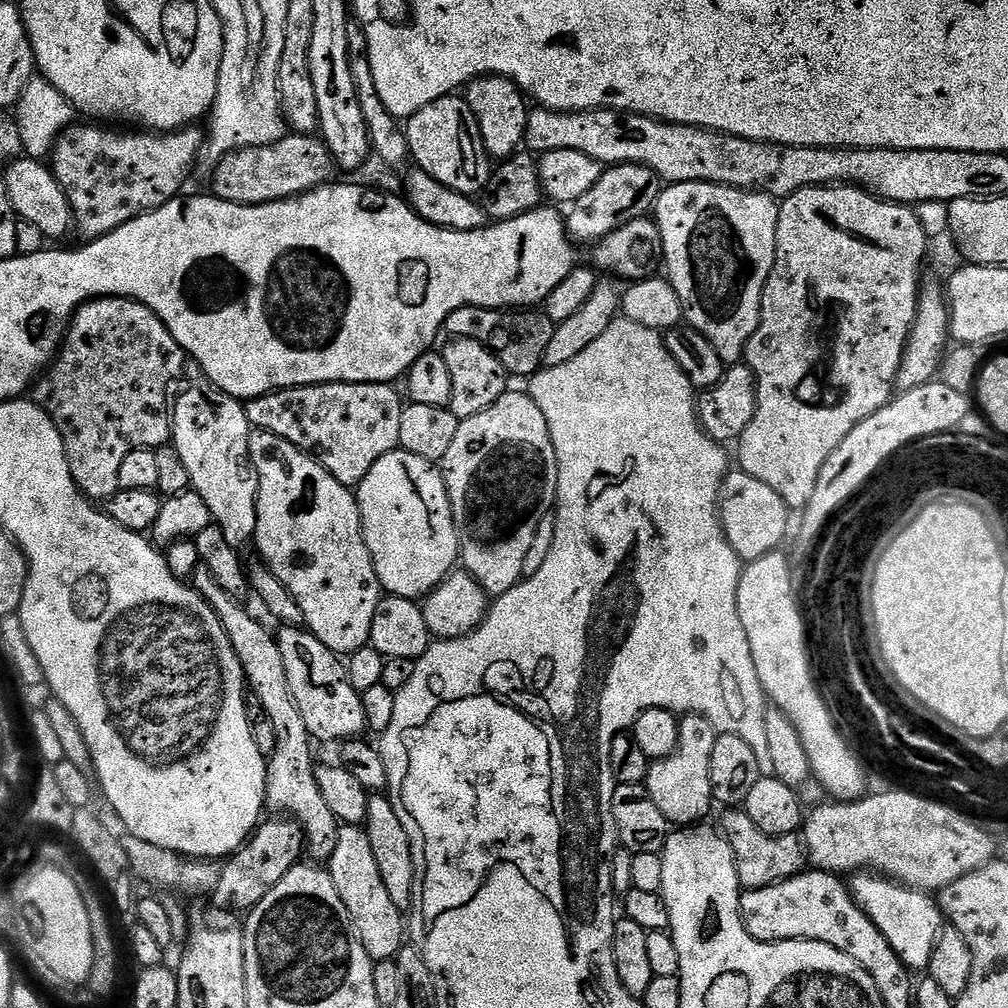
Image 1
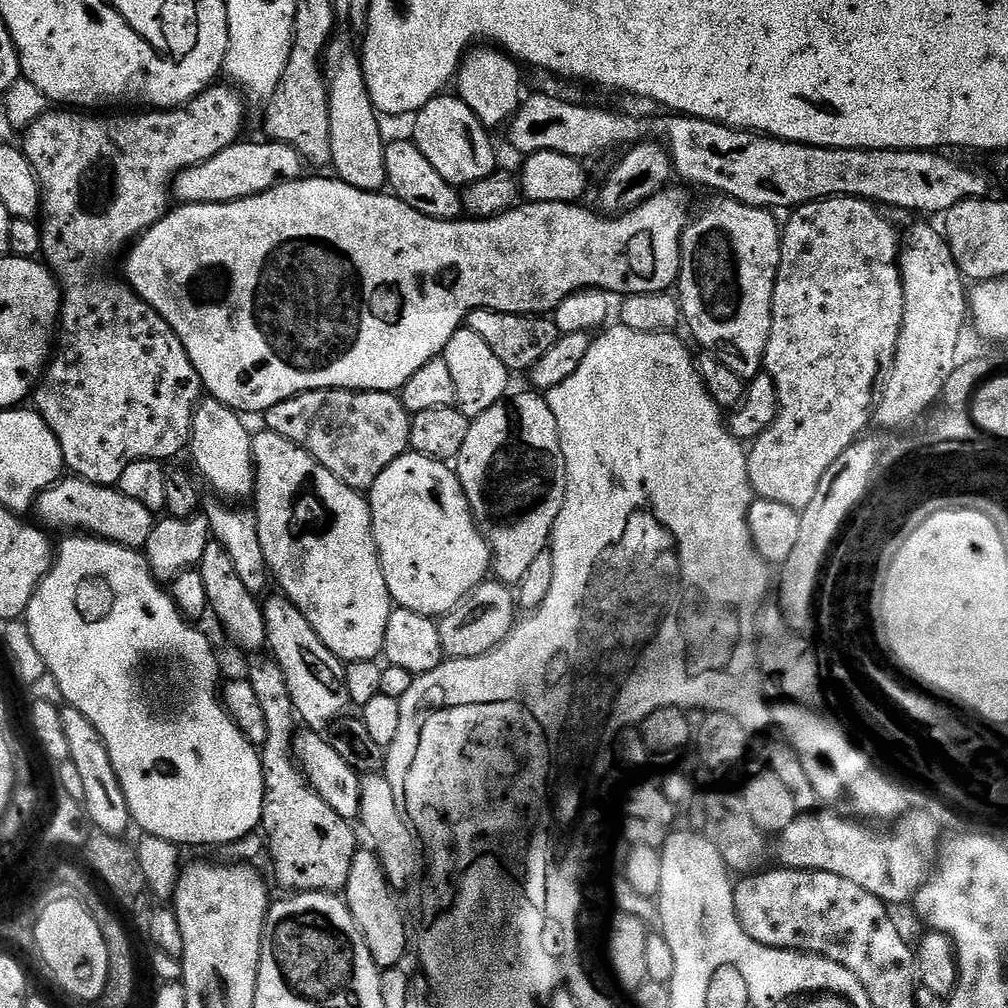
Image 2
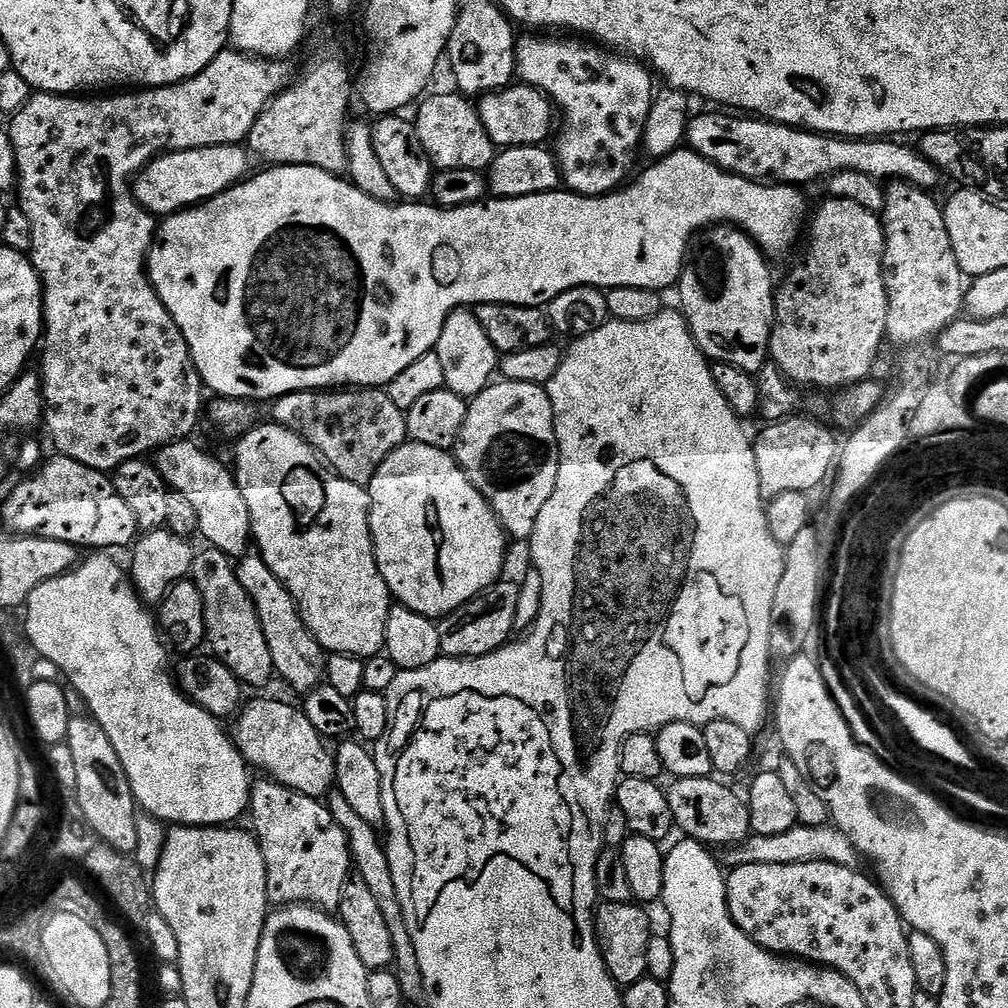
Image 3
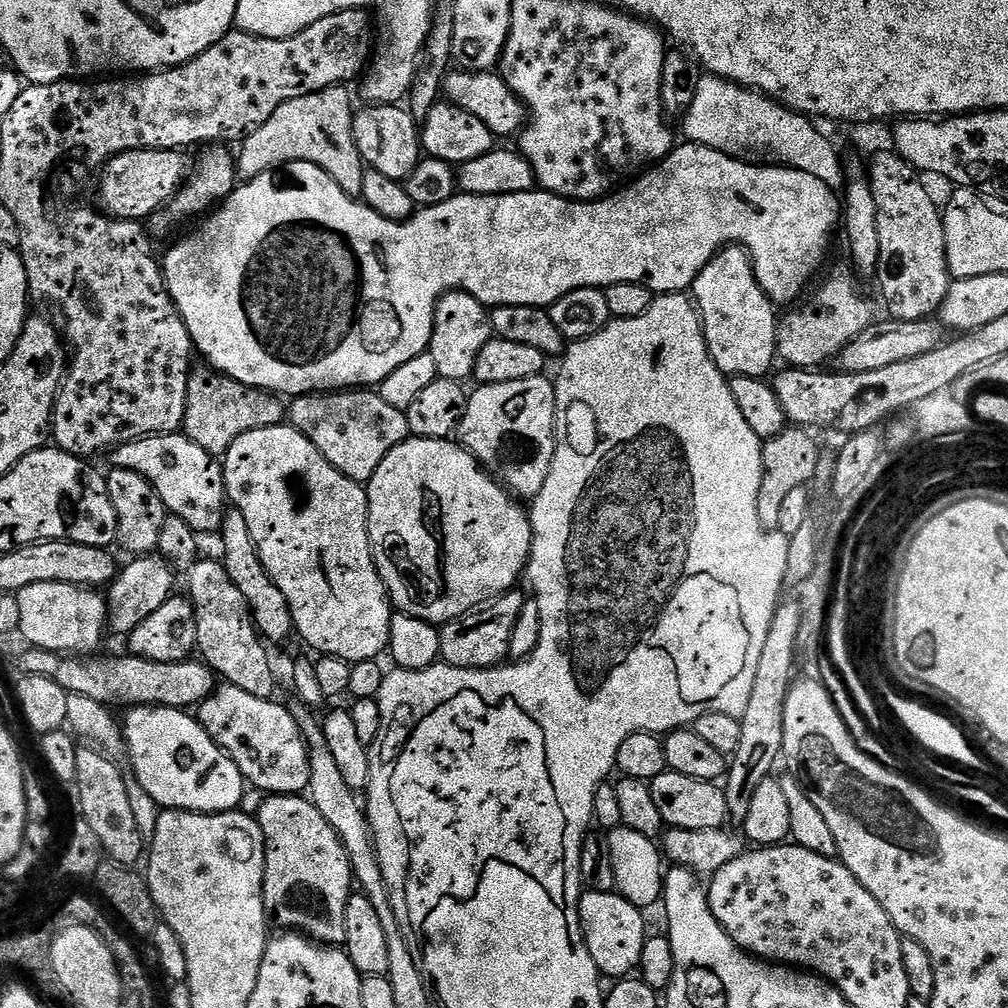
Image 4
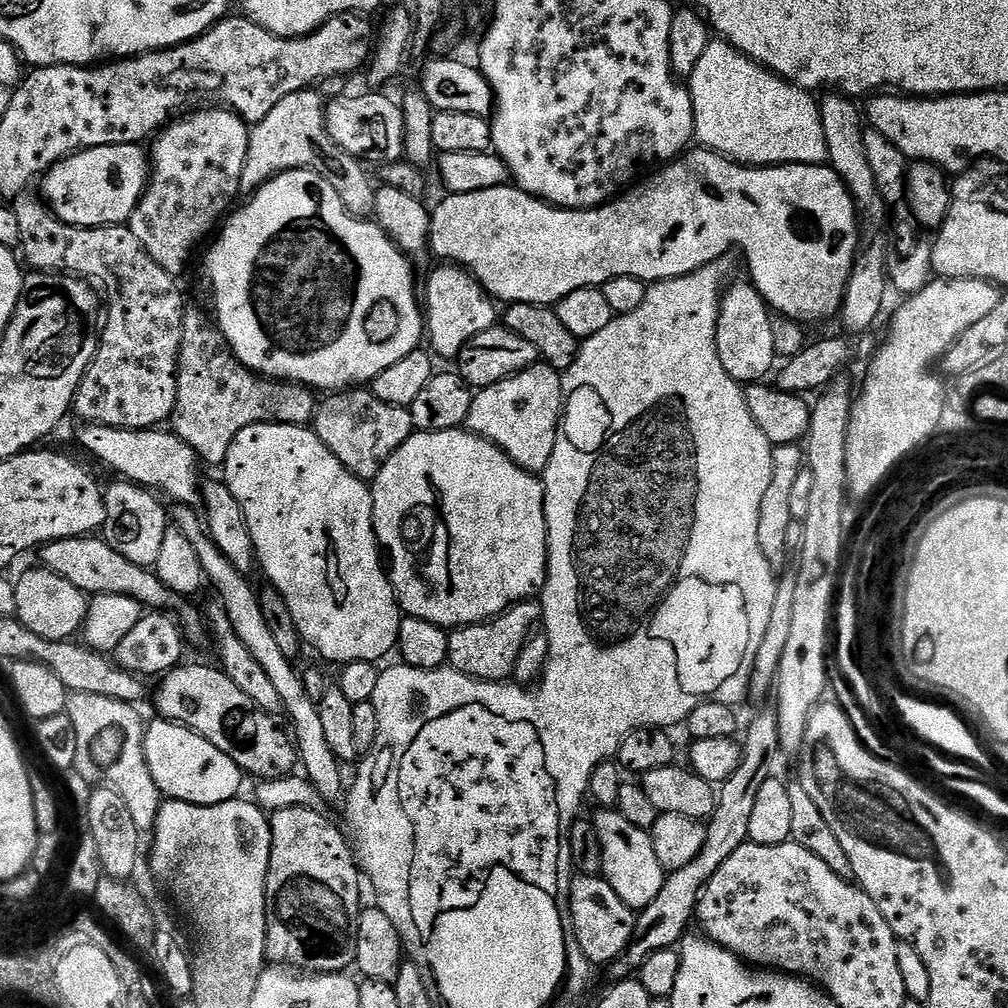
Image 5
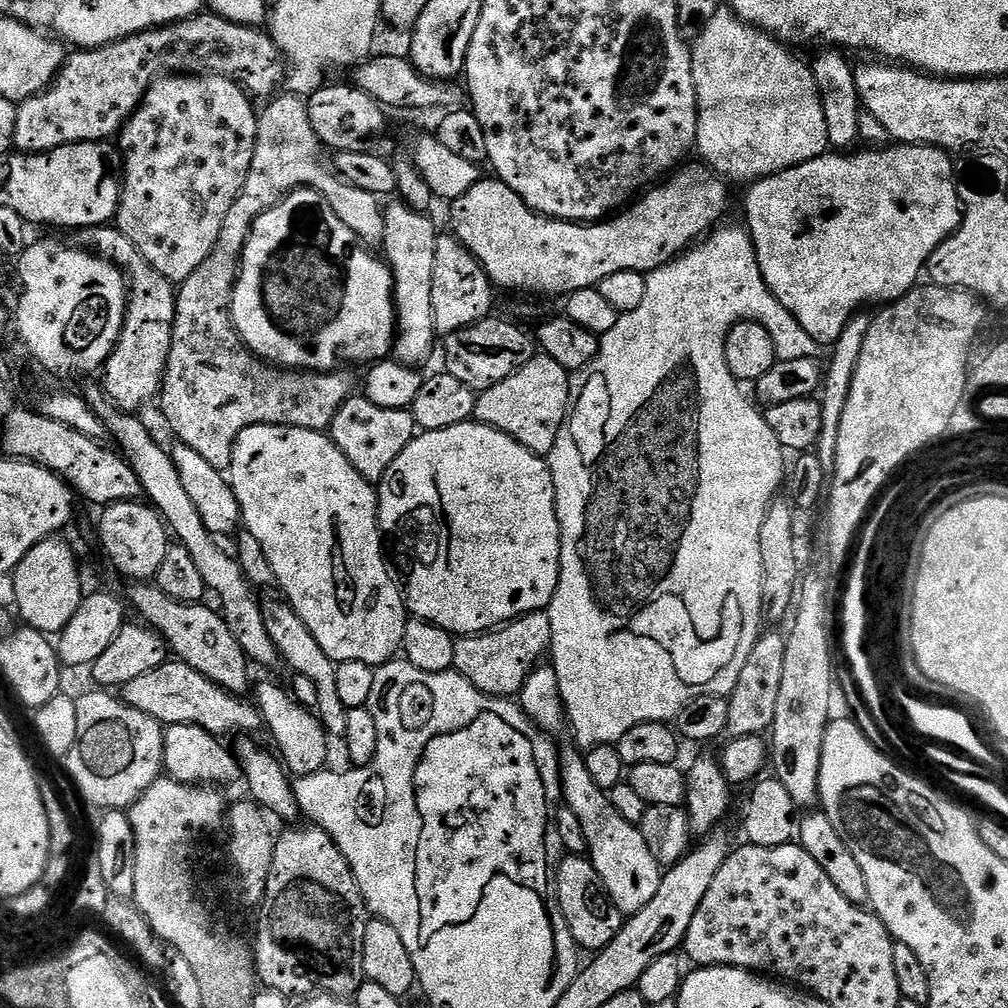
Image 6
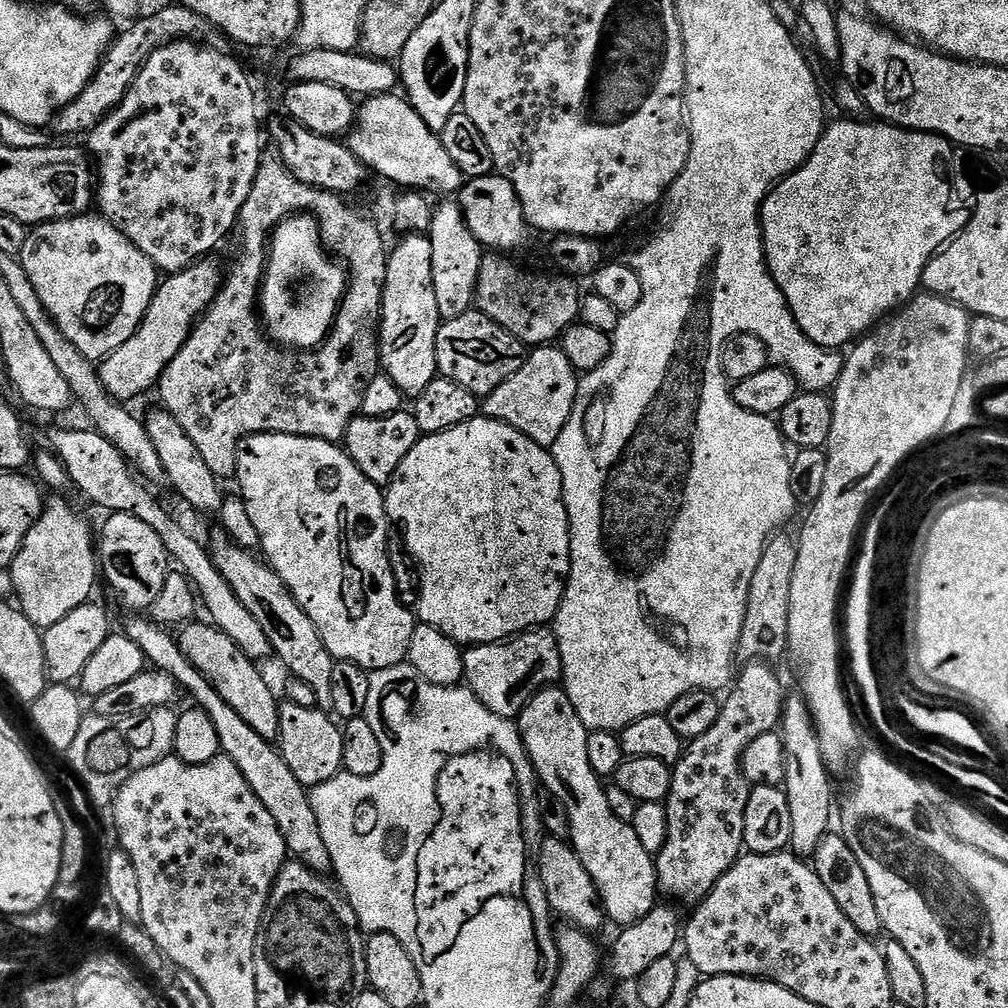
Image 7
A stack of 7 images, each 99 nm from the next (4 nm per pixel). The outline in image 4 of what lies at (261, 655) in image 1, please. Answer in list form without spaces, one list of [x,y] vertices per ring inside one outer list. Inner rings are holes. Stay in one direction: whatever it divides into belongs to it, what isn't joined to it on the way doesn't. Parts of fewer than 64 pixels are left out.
[[[273,796],[264,798],[258,811],[260,829],[264,835],[264,910],[281,924],[281,929],[303,934],[321,946],[347,945],[346,914],[348,899],[354,894],[354,881],[350,858],[338,834],[318,814],[312,801],[299,796]]]

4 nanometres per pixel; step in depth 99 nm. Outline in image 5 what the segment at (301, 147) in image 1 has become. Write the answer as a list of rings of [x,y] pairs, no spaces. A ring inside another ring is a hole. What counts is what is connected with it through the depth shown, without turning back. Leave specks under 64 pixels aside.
[[[107,144],[81,148],[44,173],[38,192],[53,216],[75,228],[127,225],[148,188],[150,156],[140,144]]]

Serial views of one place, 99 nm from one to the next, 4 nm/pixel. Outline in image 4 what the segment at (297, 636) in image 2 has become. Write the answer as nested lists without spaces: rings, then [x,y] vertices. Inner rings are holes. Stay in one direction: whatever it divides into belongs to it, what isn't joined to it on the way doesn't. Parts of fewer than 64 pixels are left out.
[[[229,507],[224,513],[224,522],[218,533],[220,544],[224,547],[222,563],[226,574],[230,574],[230,582],[242,590],[242,598],[252,611],[252,621],[256,624],[256,631],[260,633],[265,641],[273,645],[280,644],[289,635],[293,635],[292,615],[282,590],[274,586],[274,578],[266,574],[266,566],[262,566],[262,558],[258,558],[258,550],[254,546],[254,538],[250,534],[250,526],[246,526],[246,517],[242,510]],[[273,640],[273,641],[272,641]]]

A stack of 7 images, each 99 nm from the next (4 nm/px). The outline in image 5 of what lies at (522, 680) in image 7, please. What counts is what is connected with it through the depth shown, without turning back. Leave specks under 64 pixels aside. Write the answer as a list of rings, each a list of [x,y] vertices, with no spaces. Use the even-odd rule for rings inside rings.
[[[535,599],[523,600],[521,604],[515,604],[513,608],[507,608],[500,616],[492,620],[483,620],[480,624],[467,624],[465,628],[454,628],[448,632],[448,664],[457,672],[473,676],[476,680],[491,680],[504,682],[515,673],[518,656],[522,654],[522,646],[526,646],[528,637],[533,635],[532,628],[544,619],[544,607]]]

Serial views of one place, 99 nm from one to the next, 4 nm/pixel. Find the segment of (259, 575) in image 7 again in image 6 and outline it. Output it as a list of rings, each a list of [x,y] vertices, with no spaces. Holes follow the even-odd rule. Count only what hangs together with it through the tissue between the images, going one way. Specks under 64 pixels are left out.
[[[265,599],[261,603],[260,609],[262,610],[262,622],[266,622],[266,630],[274,642],[274,646],[278,646],[281,661],[285,665],[289,664],[295,675],[305,676],[310,678],[310,682],[314,682],[314,691],[318,693],[318,706],[315,711],[329,737],[343,738],[346,734],[346,718],[349,709],[342,706],[342,697],[338,694],[336,661],[328,657],[326,650],[322,650],[322,646],[318,646],[314,634],[310,634],[310,630],[306,626],[306,622],[302,622],[302,618],[298,618],[296,611],[283,599]]]

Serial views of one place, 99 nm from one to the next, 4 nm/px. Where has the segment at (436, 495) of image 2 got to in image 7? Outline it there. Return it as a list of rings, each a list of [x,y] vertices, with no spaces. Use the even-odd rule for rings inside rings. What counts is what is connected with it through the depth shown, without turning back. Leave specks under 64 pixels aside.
[[[480,414],[477,415],[475,420],[467,420],[445,432],[439,432],[433,436],[421,435],[420,440],[414,446],[414,450],[410,450],[410,454],[406,454],[406,458],[402,458],[402,466],[398,466],[398,474],[394,474],[394,478],[386,486],[386,491],[384,492],[384,509],[388,511],[389,521],[393,525],[400,524],[401,530],[404,531],[404,544],[408,547],[409,554],[417,556],[420,559],[420,568],[418,564],[418,576],[420,572],[420,601],[414,604],[414,612],[418,617],[419,623],[434,626],[434,630],[442,630],[442,634],[446,634],[446,638],[450,638],[455,644],[471,646],[474,644],[498,644],[501,640],[511,640],[513,636],[519,636],[521,632],[541,626],[548,626],[555,621],[558,614],[558,606],[564,597],[564,591],[568,585],[568,575],[570,574],[570,522],[566,514],[566,506],[564,505],[562,474],[558,470],[558,462],[554,462],[551,451],[543,448],[538,442],[526,438],[526,434],[514,430],[514,426],[506,426],[502,422],[490,420],[487,416]]]

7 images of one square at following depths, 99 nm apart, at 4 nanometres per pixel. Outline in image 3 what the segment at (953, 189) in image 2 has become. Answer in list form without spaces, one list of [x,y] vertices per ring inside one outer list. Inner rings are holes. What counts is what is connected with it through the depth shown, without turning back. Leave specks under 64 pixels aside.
[[[693,115],[688,121],[687,147],[720,168],[747,180],[805,186],[815,180],[823,181],[835,176],[837,172],[861,172],[877,182],[905,180],[915,188],[925,190],[936,190],[942,181],[940,169],[921,156],[915,147],[907,148],[888,138],[821,136],[818,132],[805,132],[802,128],[791,128],[763,118],[724,115],[728,116]]]

